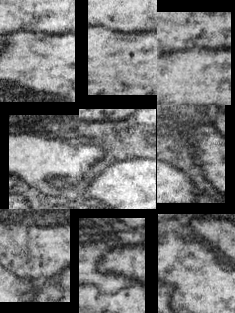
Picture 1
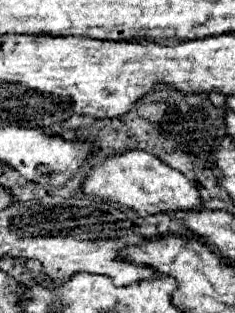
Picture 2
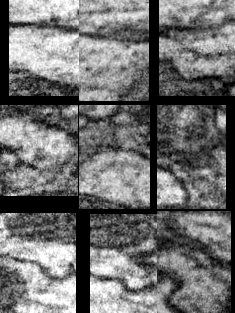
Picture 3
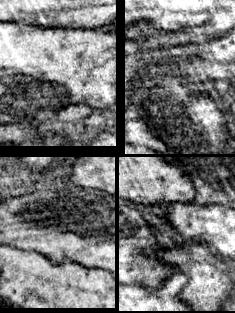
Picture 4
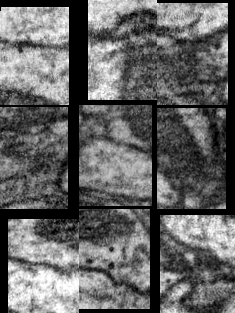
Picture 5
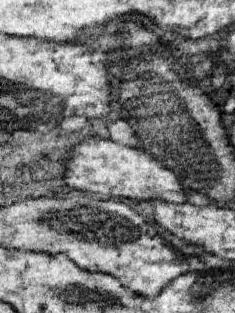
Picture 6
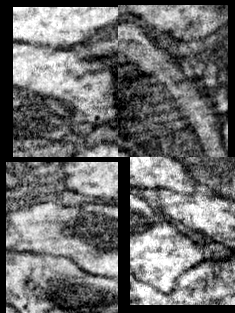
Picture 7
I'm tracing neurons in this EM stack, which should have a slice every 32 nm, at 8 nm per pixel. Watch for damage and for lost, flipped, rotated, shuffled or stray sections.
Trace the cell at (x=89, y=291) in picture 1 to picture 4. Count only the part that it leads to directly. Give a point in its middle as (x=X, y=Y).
(x=81, y=299)

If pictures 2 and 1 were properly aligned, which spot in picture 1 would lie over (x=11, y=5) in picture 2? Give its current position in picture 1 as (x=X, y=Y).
(x=7, y=2)

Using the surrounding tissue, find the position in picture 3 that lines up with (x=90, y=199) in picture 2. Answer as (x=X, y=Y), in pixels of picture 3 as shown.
(x=83, y=199)

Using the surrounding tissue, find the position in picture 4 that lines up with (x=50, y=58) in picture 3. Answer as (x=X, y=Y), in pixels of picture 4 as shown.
(x=40, y=56)

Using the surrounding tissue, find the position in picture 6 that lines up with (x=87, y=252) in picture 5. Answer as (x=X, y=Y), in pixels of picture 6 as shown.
(x=94, y=256)

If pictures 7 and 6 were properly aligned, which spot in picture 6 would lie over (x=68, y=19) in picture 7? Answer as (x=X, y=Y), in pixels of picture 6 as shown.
(x=55, y=12)

